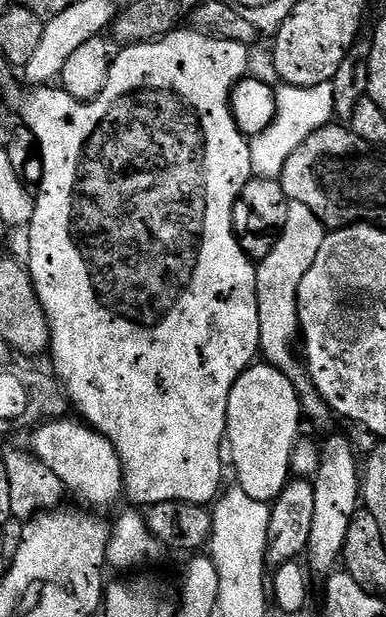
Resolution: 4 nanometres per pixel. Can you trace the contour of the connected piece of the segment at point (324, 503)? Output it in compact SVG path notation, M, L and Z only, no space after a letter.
M339 434L329 437L325 444L322 443L320 453L320 468L312 483L315 496L313 529L309 531L305 559L307 558L313 573L327 576L340 565L345 548L345 535L349 533L351 518L359 509L361 468L360 465L359 468L357 466L352 444Z

